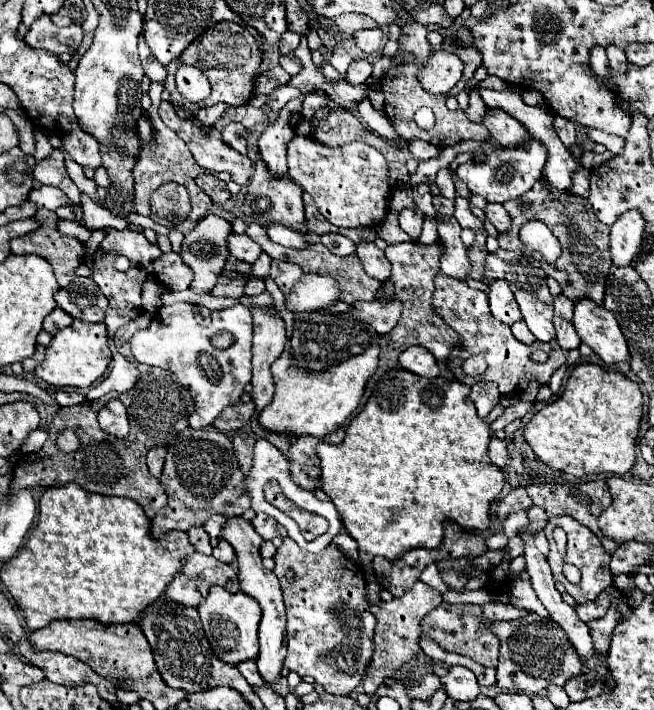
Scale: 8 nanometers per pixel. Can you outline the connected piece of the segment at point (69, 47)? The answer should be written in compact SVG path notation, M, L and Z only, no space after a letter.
M41 16L39 20L35 20L25 36L25 42L31 48L45 48L55 56L75 54L77 48L81 46L81 40L83 40L81 26L73 24L67 28L59 28L49 20L49 16Z

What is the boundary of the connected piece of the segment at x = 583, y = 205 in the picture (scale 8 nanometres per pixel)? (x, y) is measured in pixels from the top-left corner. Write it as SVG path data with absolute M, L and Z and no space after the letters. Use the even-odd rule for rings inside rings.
M543 178L539 180L529 192L523 196L505 202L503 204L507 214L511 216L511 230L500 234L497 238L500 248L505 250L517 250L519 248L519 230L525 222L529 220L539 220L543 222L553 236L559 240L563 254L555 264L543 262L543 270L547 276L555 278L563 290L563 294L575 302L587 296L589 300L595 300L597 304L603 304L603 292L605 292L605 280L611 268L611 256L609 256L609 228L597 220L591 204L587 198L573 196L565 190L557 192L553 186ZM521 204L529 204L527 210L521 210Z

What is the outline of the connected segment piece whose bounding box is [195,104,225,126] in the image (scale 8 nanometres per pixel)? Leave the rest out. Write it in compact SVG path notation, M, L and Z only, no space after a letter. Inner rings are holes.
M215 104L215 106L211 106L211 108L201 108L201 110L203 110L203 114L199 112L195 118L197 118L201 124L213 126L213 124L221 118L221 114L223 114L223 110L225 110L225 104ZM205 110L207 110L207 114L205 114Z

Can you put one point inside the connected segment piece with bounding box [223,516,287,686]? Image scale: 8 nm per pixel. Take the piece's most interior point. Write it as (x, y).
(262, 584)

